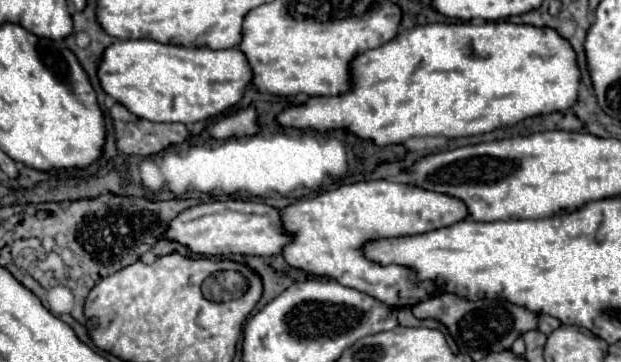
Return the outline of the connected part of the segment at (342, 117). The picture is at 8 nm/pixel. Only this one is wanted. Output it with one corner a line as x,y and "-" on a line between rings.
507,20
488,21
486,23
476,24
470,22
463,23
434,23
426,24
426,26
418,26
412,28
408,32
402,32
400,36
396,36
394,40
386,42
380,48
368,50
360,56
356,56
354,64
352,64
352,90
342,94
342,96
328,96
328,98
310,98
306,104
288,108
284,112
278,114
278,122
282,126
292,126
292,128
312,128
312,130
332,130
332,128
348,128
350,132
354,132
358,138
362,140
372,140
378,146
388,146
388,144
402,144
406,142
410,136
412,138
424,138
424,136
448,136
448,138
458,138
458,136
474,136
474,134
486,134
492,132
496,128
504,128
504,126
514,126
524,118
532,118
532,116
540,116
540,114
552,114
552,112
564,112
568,108
572,108
578,102
578,86
580,86
580,68
578,68
578,60
576,60
576,52
572,48
572,44
562,38
554,28
538,28
538,26
530,26
530,24
512,24

